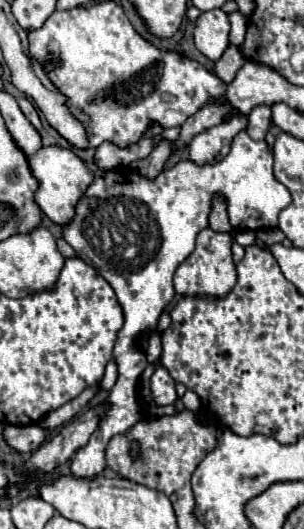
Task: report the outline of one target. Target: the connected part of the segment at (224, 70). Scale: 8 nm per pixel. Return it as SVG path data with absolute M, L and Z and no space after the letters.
M231 45L231 47L223 53L223 57L215 63L215 75L217 75L219 79L223 79L225 83L231 83L233 77L237 75L237 71L243 67L245 61L247 61L247 59L241 55L241 49L235 47L235 45Z

